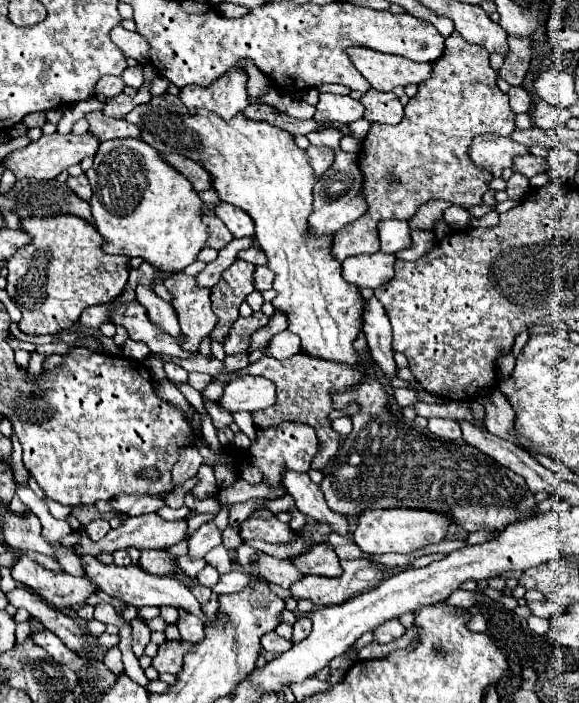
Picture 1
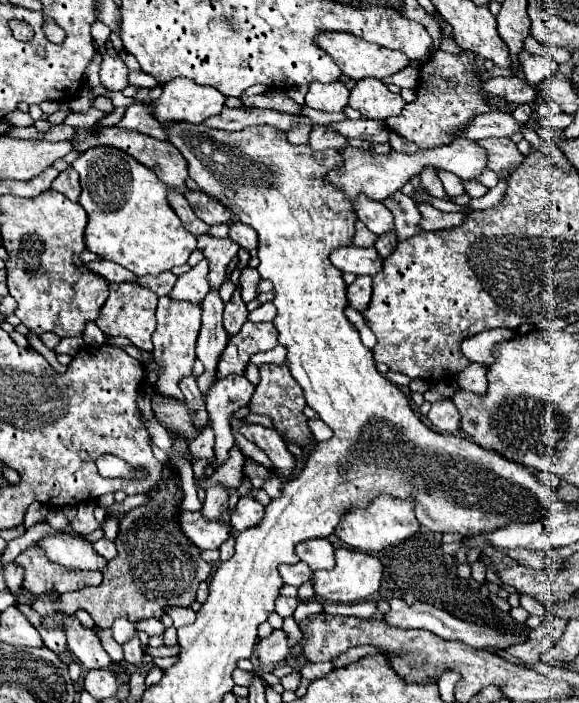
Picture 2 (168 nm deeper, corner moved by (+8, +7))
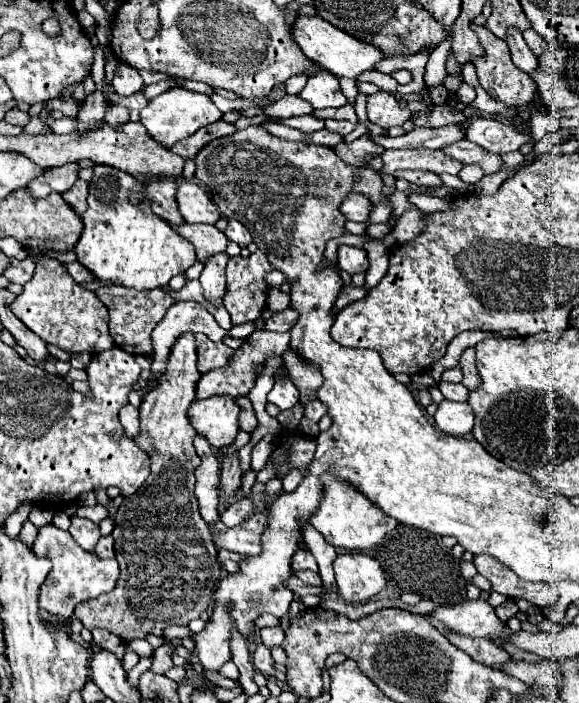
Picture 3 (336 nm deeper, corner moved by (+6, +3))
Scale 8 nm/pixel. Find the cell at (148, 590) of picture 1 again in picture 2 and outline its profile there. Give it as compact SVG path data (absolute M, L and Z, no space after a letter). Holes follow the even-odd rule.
M60 534L60 536L48 536L38 542L50 556L50 560L56 560L62 566L68 568L86 568L86 570L104 570L108 564L106 560L100 560L96 552L92 552L92 544L82 540L80 536Z

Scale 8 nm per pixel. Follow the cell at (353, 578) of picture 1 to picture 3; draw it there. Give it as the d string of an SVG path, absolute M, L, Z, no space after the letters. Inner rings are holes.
M352 552L334 560L338 596L350 604L360 604L376 596L386 586L386 574L372 556Z

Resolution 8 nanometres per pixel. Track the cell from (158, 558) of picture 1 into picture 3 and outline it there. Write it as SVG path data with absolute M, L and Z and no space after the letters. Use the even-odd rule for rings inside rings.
M184 332L174 348L170 350L166 372L158 378L158 386L150 390L140 406L140 434L134 438L138 446L150 454L152 458L152 474L142 484L142 488L124 498L118 514L114 518L116 526L112 532L116 546L116 560L120 562L120 578L112 592L102 594L94 600L78 604L74 610L76 620L84 624L84 628L106 628L108 632L120 636L124 642L130 638L144 638L148 632L162 636L164 628L170 624L188 624L208 608L212 602L212 592L216 588L216 580L222 576L222 568L216 560L216 548L210 540L210 528L202 520L198 512L198 502L194 496L196 476L194 470L200 466L200 456L196 454L192 440L196 436L194 426L190 424L188 408L196 400L196 382L200 380L200 372L196 368L196 342L192 332Z

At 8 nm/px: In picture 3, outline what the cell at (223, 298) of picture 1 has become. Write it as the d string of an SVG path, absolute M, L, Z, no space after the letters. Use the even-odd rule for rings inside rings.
M182 224L182 226L174 226L174 230L186 238L188 242L194 244L196 248L196 256L200 262L206 262L206 258L218 254L218 252L226 252L228 246L228 238L224 236L224 232L220 232L216 226L210 224Z

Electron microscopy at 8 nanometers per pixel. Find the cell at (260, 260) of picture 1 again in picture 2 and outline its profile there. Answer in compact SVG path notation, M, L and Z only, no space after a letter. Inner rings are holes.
M242 222L230 224L228 236L230 236L234 242L238 242L242 248L246 248L246 250L252 250L252 248L258 246L258 236L256 236L256 232L254 232L252 226L248 228L248 224L242 224Z

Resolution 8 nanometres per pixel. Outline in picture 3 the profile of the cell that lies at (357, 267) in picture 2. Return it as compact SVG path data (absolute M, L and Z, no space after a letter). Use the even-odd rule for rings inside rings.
M340 246L338 248L338 268L348 274L364 274L368 270L368 256L362 248Z

